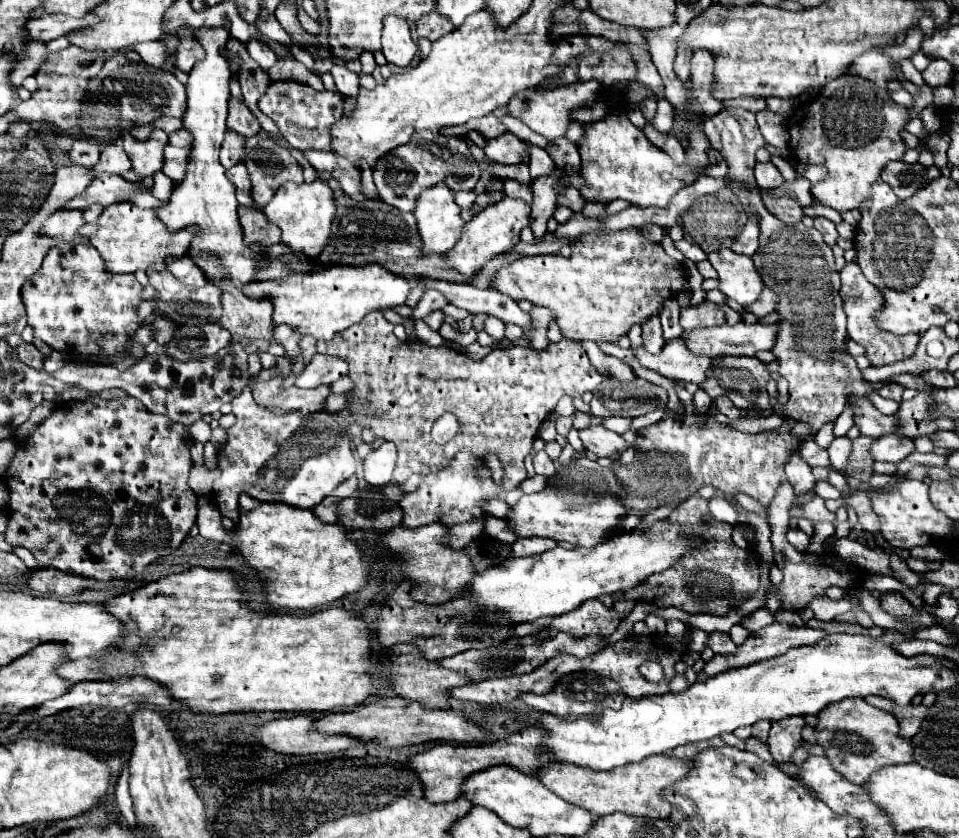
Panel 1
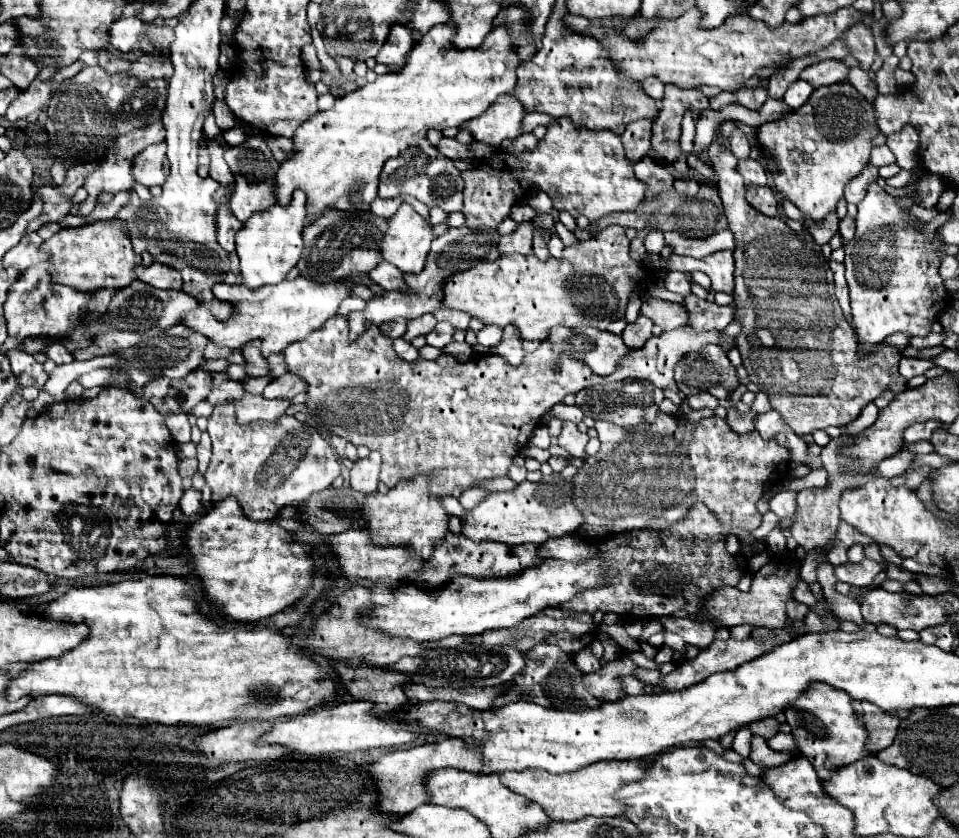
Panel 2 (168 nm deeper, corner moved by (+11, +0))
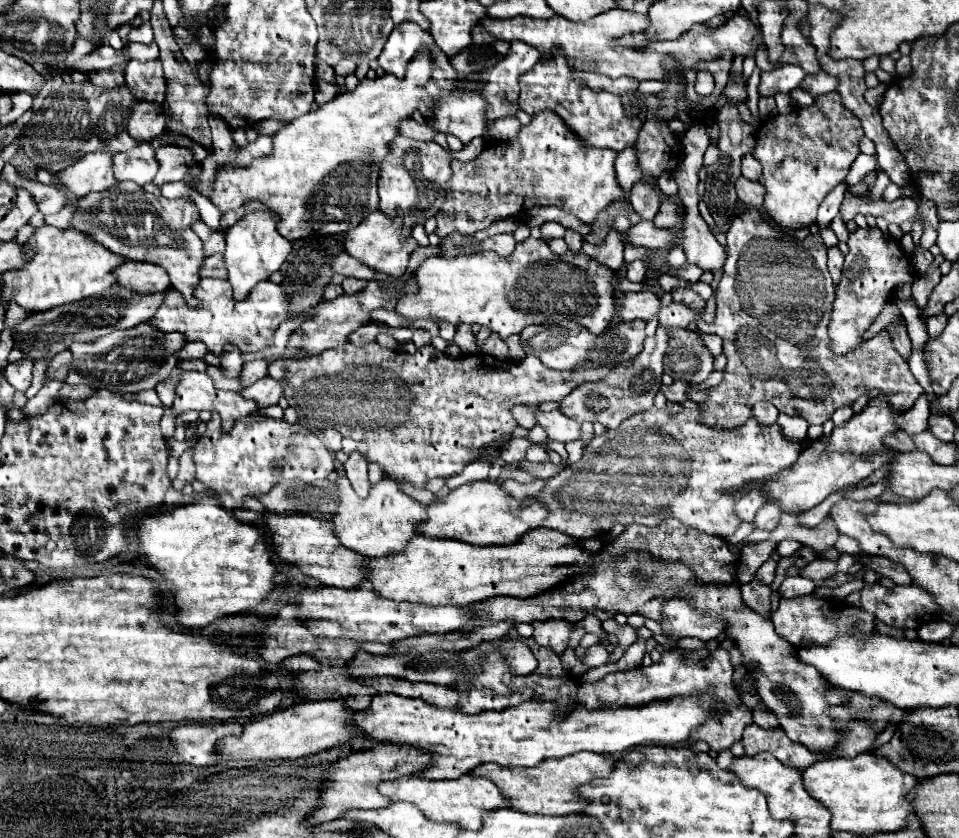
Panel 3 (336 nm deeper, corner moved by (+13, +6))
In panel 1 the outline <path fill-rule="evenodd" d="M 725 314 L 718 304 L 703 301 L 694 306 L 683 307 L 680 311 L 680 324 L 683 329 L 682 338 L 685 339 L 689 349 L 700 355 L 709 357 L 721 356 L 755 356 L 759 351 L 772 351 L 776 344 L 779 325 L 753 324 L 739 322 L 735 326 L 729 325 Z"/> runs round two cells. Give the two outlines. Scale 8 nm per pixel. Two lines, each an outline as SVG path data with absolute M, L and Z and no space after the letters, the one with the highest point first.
M703 301L694 306L683 307L680 311L680 324L685 332L698 328L724 326L728 324L725 314L718 304Z
M742 321L735 326L724 324L683 331L682 338L696 354L714 358L724 355L753 357L759 351L772 351L778 331L777 323L749 325Z

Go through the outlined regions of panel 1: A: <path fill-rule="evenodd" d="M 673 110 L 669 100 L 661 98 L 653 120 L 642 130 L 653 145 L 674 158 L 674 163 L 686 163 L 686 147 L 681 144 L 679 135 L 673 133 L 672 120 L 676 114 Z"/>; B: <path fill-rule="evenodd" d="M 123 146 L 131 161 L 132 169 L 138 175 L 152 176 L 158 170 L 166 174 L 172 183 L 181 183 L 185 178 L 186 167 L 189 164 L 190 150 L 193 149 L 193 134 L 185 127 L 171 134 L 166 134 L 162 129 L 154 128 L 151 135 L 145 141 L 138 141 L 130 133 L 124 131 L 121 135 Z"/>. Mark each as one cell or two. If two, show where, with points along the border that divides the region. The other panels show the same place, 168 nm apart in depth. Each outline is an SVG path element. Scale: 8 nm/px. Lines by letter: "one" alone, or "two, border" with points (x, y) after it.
A: two, border (650, 122), (660, 131), (672, 132)
B: two, border (168, 135), (168, 141), (163, 149), (164, 163), (161, 167), (162, 169)

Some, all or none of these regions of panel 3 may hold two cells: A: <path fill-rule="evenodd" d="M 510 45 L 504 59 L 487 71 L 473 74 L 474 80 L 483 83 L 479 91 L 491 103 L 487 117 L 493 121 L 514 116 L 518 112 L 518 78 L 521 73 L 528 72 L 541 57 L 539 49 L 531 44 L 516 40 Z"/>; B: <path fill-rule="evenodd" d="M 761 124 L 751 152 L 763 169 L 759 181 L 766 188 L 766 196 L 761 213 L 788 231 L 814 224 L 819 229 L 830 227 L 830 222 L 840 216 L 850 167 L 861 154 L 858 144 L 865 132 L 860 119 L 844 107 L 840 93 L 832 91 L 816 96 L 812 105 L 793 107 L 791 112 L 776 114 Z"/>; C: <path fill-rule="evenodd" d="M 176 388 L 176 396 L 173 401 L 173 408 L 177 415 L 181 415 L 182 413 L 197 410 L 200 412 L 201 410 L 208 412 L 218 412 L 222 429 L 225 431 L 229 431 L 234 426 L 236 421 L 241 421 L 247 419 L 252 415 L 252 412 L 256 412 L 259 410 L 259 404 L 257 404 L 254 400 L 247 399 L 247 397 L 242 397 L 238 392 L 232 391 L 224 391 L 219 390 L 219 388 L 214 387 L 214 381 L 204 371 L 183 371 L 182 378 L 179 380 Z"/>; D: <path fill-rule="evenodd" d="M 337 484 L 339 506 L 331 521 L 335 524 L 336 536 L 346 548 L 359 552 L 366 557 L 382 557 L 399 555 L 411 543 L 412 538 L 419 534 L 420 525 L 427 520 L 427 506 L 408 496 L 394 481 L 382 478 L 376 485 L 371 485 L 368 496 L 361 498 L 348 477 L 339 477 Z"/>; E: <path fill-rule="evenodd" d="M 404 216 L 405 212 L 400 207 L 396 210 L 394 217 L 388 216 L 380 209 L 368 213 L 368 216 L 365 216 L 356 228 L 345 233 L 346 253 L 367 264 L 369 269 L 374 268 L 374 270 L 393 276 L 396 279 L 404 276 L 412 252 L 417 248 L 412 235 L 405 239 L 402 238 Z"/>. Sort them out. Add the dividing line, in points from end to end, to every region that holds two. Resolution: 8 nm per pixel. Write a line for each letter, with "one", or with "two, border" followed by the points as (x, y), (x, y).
A: one
B: two, border (844, 183), (838, 183), (823, 198), (816, 211), (817, 223)
C: one
D: one
E: one

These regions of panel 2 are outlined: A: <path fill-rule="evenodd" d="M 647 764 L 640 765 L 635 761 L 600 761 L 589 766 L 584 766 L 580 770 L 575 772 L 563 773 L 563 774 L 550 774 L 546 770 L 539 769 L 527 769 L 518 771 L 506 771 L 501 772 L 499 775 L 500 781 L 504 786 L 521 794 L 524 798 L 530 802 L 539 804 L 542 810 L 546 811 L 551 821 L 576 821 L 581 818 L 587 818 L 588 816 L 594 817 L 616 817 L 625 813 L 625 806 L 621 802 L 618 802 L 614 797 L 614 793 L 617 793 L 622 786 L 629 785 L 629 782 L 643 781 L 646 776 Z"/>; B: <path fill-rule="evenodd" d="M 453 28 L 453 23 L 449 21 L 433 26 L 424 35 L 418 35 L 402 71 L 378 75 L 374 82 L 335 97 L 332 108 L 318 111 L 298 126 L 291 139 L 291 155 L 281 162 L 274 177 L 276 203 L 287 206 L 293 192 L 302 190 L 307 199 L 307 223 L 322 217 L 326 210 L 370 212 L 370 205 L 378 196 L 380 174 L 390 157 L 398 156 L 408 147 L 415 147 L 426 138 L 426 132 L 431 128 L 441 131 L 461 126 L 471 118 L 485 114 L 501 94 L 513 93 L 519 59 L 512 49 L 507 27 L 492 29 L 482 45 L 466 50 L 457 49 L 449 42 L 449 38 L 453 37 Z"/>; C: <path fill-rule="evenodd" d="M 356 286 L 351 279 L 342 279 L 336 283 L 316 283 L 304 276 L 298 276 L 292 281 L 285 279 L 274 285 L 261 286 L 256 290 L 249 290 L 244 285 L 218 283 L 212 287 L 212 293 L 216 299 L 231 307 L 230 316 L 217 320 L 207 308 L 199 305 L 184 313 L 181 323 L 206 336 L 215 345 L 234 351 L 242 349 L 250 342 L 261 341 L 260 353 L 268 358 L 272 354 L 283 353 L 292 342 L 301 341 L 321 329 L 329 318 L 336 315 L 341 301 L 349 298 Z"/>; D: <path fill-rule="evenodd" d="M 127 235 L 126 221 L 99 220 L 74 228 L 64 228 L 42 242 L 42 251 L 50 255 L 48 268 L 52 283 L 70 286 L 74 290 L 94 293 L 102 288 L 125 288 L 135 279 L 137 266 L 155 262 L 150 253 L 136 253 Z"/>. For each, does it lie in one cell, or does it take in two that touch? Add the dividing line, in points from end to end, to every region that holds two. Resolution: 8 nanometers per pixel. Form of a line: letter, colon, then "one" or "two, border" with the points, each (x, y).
A: one
B: one
C: one
D: one

